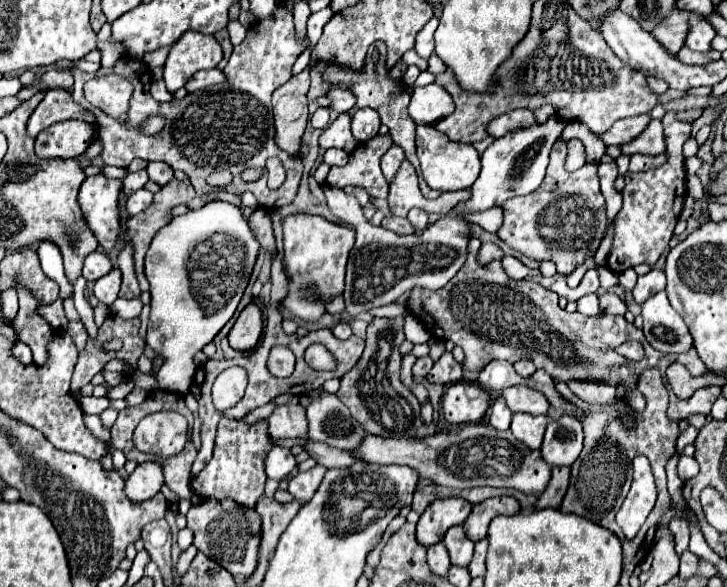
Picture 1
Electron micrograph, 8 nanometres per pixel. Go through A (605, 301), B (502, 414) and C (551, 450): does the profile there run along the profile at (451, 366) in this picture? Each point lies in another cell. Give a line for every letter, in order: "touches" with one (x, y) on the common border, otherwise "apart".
A: apart
B: apart
C: apart

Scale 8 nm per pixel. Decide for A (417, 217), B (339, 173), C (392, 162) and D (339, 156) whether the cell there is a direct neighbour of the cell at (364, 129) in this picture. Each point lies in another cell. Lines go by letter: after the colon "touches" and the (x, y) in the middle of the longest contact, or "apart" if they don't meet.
A: apart
B: touches (370, 138)
C: apart
D: apart

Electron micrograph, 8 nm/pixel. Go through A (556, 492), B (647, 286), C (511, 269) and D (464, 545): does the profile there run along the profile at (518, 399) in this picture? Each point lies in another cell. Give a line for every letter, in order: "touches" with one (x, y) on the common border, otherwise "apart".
A: apart
B: apart
C: apart
D: apart

